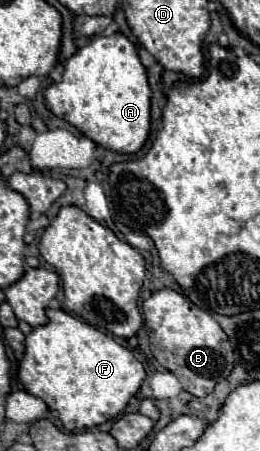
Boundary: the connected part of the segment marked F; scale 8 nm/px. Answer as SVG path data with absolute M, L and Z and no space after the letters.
M47 309L47 315L49 323L35 327L25 339L25 355L19 367L19 379L23 387L35 397L43 399L51 411L57 411L59 419L69 431L85 427L89 429L109 419L115 419L127 407L129 399L139 391L145 379L145 369L141 361L129 349L119 345L111 335L95 329L93 325L85 323L75 315L69 315L61 309Z

